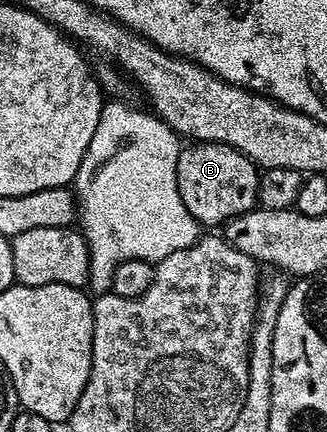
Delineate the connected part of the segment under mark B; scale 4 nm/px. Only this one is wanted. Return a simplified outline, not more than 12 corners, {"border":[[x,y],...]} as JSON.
{"border":[[223,142],[180,149],[177,188],[204,227],[259,201],[260,167]]}

